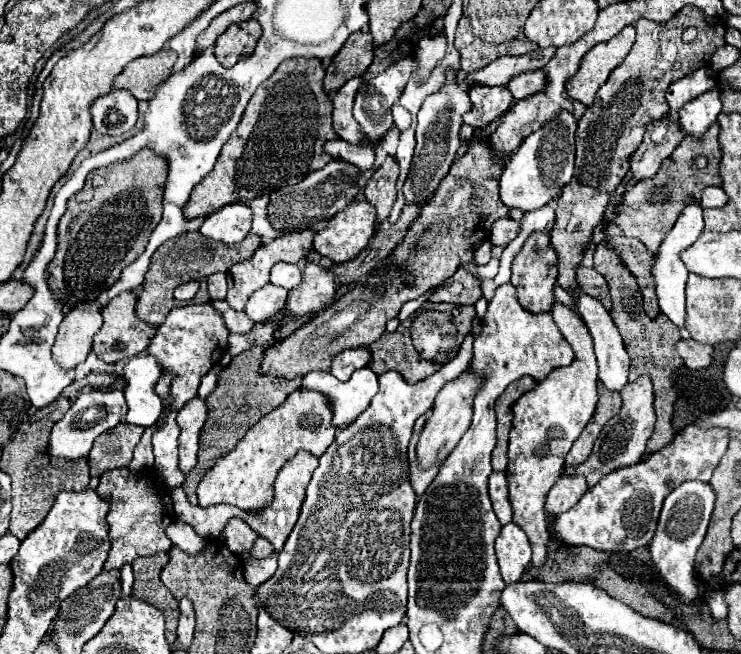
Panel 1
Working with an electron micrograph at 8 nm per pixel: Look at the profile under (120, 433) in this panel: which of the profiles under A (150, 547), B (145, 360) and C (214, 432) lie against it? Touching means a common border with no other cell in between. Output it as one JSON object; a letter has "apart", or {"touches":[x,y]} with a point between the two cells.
{"A":{"touches":[113,468]},"B":{"touches":[134,424]},"C":"apart"}

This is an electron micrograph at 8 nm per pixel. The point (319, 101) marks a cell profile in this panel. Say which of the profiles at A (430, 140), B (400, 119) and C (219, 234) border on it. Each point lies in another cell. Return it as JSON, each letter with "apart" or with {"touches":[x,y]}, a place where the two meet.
{"A":"apart","B":"apart","C":{"touches":[223,206]}}

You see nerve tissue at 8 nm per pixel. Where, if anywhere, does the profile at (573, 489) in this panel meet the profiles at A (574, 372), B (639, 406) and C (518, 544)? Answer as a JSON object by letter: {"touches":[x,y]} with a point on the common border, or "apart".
{"A":{"touches":[547,495]},"B":{"touches":[578,474]},"C":"apart"}

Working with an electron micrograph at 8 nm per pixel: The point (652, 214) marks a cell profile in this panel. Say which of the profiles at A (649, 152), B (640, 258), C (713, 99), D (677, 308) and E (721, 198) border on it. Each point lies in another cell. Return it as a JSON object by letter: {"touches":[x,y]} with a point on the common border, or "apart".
{"A":{"touches":[661,165]},"B":{"touches":[642,241]},"C":{"touches":[704,134]},"D":{"touches":[674,224]},"E":{"touches":[705,189]}}

